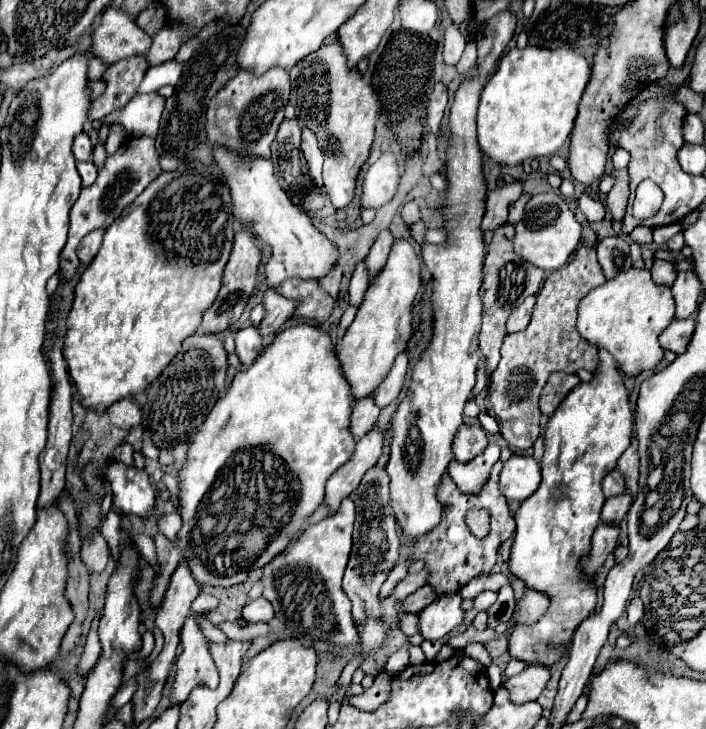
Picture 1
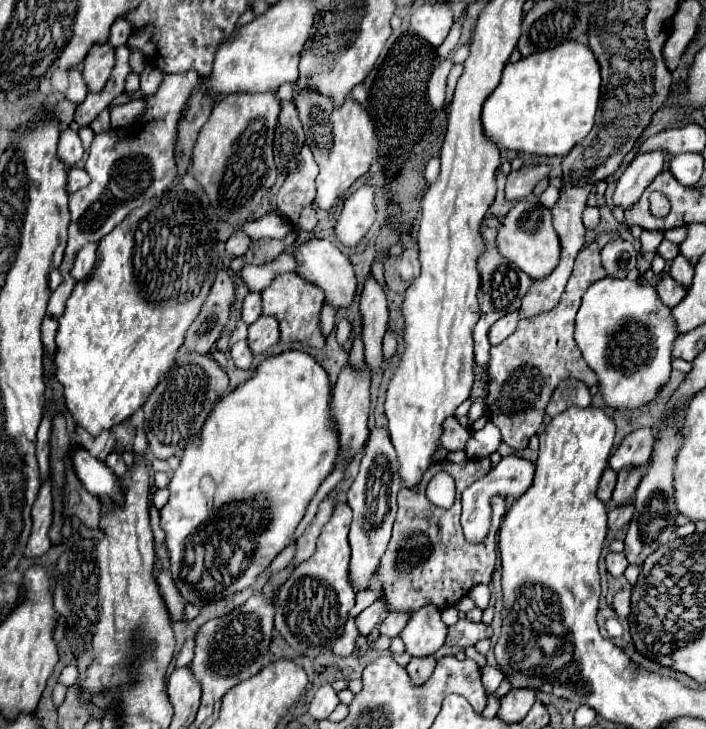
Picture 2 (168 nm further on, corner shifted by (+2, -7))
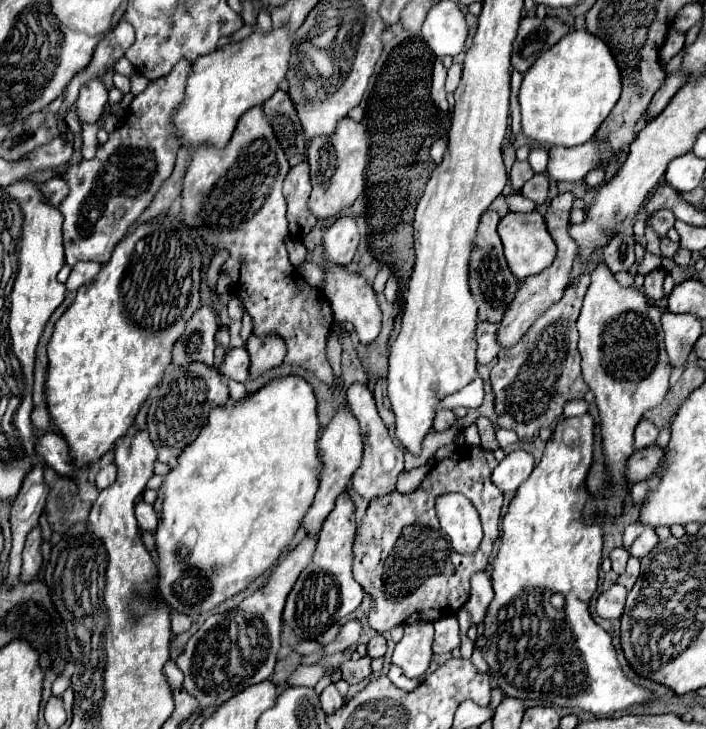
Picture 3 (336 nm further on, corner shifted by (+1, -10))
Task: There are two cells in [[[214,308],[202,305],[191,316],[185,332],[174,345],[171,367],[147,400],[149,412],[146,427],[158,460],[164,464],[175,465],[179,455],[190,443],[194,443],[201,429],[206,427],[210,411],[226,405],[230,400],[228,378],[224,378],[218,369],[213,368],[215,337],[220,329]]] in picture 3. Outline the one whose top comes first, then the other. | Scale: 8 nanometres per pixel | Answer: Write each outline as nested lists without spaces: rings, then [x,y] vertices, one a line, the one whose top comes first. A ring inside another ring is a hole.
[[[202,305],[191,316],[185,332],[174,345],[172,365],[186,366],[191,362],[203,362],[213,366],[215,337],[220,329],[214,308]]]
[[[203,362],[169,367],[147,400],[149,412],[146,427],[161,463],[175,465],[179,455],[190,443],[194,443],[201,429],[206,427],[210,411],[226,405],[230,400],[227,380],[218,369]]]

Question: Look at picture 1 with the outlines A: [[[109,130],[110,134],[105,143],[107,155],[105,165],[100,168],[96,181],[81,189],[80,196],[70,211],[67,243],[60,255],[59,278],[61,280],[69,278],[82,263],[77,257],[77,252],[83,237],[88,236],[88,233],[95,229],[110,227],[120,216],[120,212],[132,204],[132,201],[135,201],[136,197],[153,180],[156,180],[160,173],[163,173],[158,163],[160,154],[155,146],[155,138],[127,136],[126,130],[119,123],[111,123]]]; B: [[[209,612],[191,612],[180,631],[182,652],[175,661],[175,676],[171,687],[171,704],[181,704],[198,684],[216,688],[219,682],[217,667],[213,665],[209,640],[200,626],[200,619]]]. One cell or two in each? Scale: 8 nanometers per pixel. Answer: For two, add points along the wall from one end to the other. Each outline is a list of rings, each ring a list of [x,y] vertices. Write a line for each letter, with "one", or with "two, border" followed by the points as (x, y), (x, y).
A: two, border (127, 136), (113, 154), (107, 157)
B: one

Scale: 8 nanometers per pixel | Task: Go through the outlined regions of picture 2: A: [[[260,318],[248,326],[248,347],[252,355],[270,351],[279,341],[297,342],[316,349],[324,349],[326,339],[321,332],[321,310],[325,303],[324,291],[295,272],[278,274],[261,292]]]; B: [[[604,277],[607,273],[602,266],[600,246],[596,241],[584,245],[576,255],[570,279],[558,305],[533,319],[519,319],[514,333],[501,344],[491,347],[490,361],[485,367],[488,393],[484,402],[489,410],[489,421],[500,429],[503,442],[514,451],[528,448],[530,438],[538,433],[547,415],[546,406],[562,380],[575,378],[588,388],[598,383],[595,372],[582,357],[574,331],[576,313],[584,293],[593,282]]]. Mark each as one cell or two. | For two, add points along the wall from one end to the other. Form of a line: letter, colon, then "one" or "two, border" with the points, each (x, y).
A: two, border (262, 315), (270, 315), (277, 322), (280, 340)
B: one

